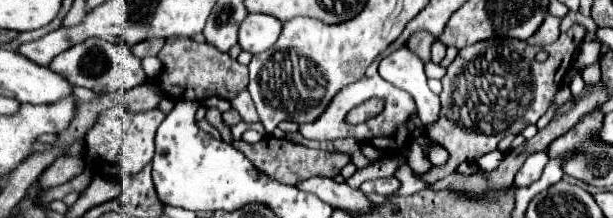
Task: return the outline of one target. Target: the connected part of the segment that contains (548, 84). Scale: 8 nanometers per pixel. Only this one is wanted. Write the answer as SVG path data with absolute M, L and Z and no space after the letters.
M579 24L571 26L567 32L561 32L561 36L553 44L541 46L541 50L547 50L549 54L545 62L535 60L535 46L529 46L527 42L515 40L515 38L491 38L491 40L481 40L479 44L461 48L455 60L447 66L445 76L441 78L443 90L439 94L441 98L439 120L431 128L427 128L427 134L431 136L431 140L435 140L437 144L443 144L443 148L449 152L449 160L443 168L433 166L429 172L419 174L419 178L433 184L435 180L441 180L449 176L451 172L455 172L455 168L461 162L475 162L483 154L493 152L501 138L509 134L521 134L525 126L535 124L551 106L555 92L561 88L563 76L571 68L575 48L579 48L583 38L585 38L585 28Z

